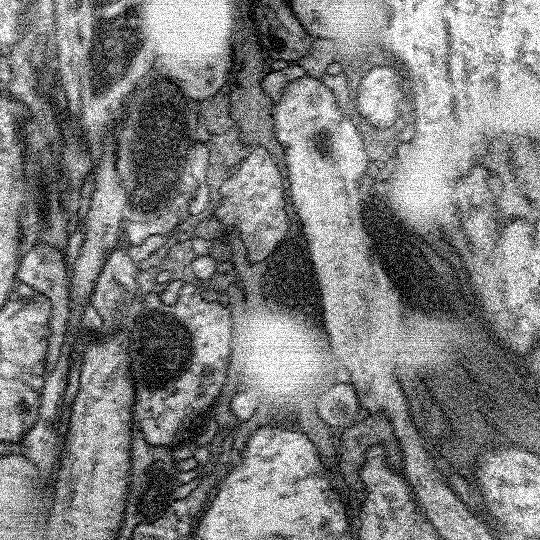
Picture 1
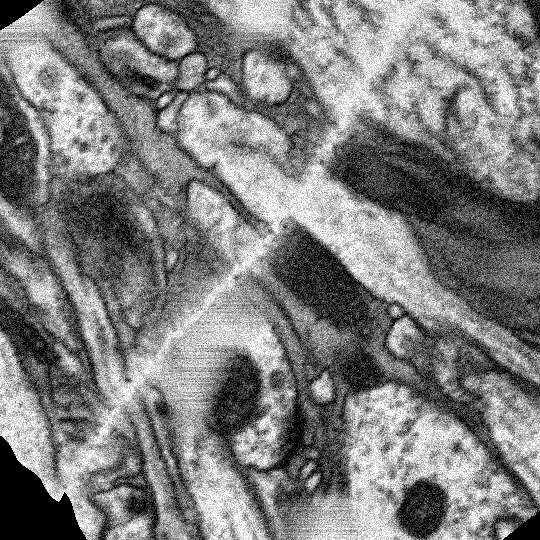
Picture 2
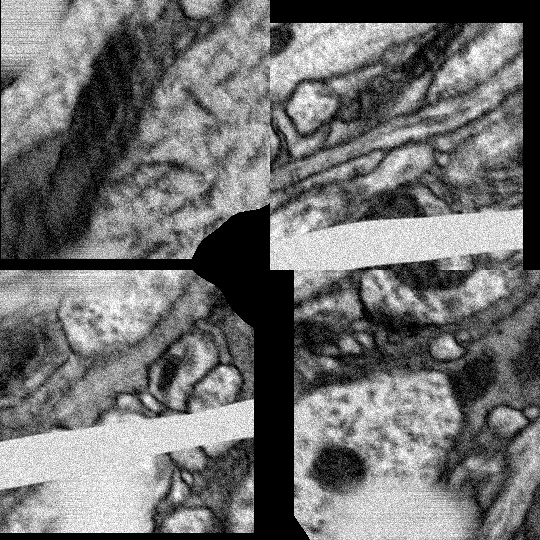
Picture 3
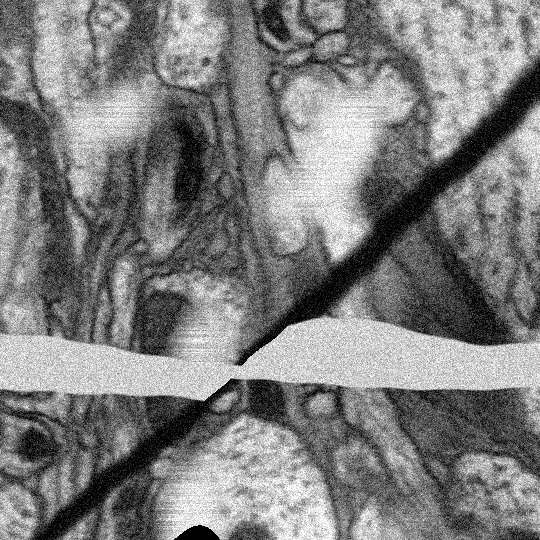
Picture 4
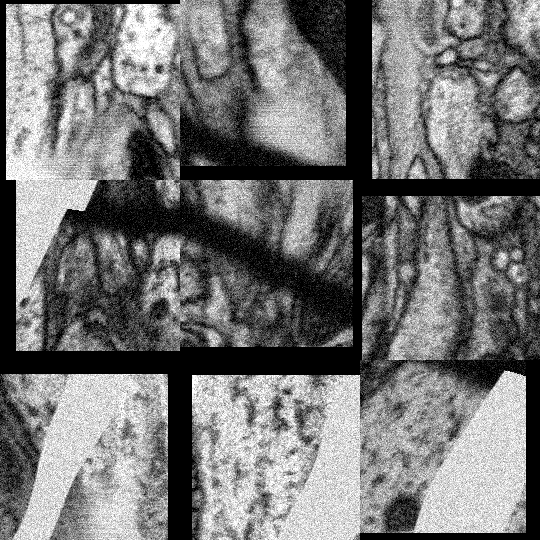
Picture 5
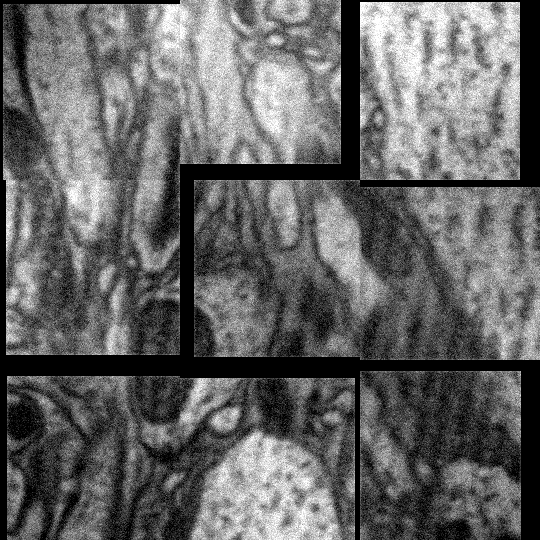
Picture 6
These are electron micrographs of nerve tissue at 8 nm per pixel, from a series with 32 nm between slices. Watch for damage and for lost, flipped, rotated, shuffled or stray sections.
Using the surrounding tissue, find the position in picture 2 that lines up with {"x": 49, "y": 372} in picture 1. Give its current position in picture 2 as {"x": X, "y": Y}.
{"x": 142, "y": 463}

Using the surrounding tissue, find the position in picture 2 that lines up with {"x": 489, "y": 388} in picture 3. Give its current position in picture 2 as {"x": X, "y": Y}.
{"x": 366, "y": 350}

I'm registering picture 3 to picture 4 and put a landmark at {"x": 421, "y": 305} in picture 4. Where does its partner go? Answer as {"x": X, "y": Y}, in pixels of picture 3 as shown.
{"x": 40, "y": 187}

